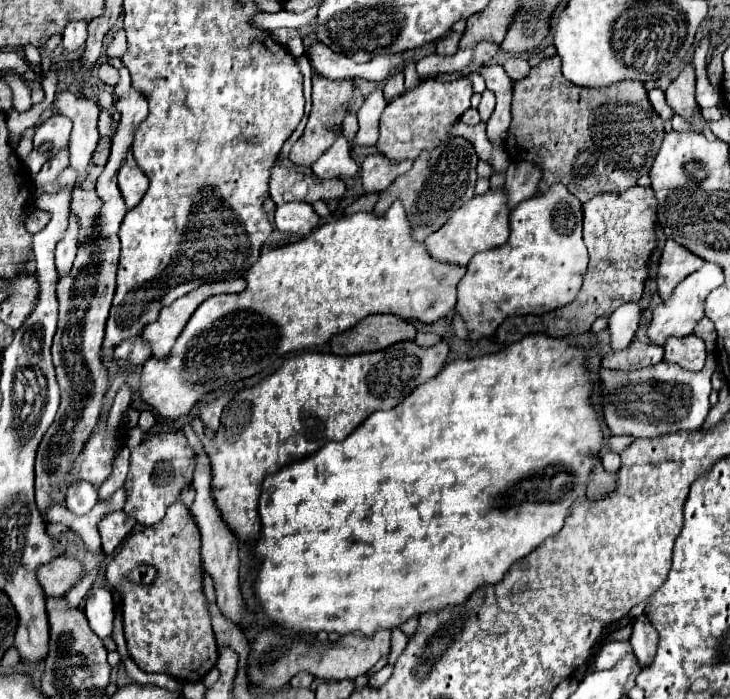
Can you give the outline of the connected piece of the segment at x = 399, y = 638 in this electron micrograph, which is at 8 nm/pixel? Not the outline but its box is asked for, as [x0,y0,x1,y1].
[388,628,408,665]

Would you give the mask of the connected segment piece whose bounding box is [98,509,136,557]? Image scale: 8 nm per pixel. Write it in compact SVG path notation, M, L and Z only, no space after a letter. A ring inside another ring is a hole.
M118 509L118 511L110 511L106 513L100 523L98 523L98 531L100 531L100 537L102 537L102 551L106 557L110 557L118 547L120 543L126 539L126 535L132 531L134 527L134 519L128 517L124 513L124 509Z

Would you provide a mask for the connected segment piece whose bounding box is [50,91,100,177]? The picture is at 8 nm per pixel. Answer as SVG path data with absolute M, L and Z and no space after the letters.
M62 91L56 101L50 107L50 113L60 113L72 119L74 129L70 137L70 169L78 173L78 177L84 175L96 143L100 139L98 135L98 101L96 97L84 97L84 95L74 95L70 91Z

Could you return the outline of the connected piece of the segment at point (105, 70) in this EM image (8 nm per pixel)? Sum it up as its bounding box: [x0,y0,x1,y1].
[96,63,118,85]

